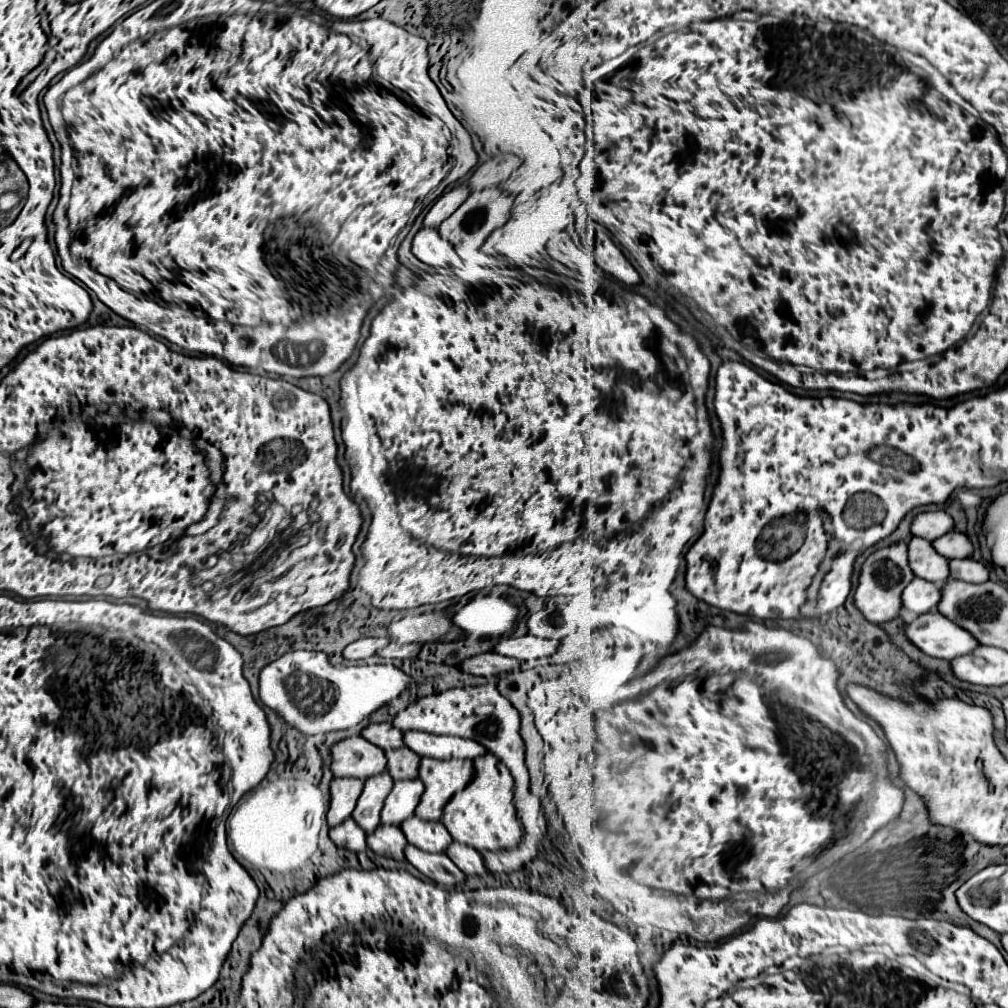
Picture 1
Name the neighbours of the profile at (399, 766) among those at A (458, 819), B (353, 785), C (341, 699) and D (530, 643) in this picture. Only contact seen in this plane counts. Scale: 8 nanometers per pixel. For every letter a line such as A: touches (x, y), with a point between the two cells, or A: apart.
A: apart
B: apart
C: apart
D: apart

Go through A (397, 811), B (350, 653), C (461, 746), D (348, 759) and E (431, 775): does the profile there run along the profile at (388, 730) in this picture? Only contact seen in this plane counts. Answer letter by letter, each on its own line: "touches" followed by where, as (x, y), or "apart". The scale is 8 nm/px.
A: apart
B: apart
C: touches (403, 740)
D: touches (371, 742)
E: apart

